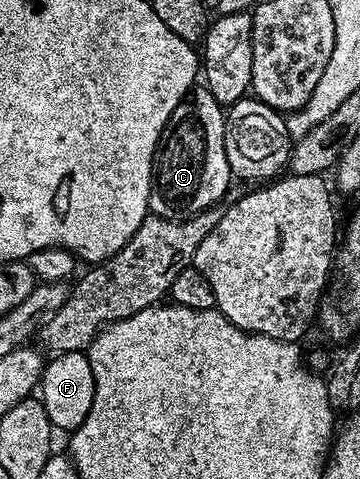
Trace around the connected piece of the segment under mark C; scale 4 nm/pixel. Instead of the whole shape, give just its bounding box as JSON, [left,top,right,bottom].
[149,86,231,220]

